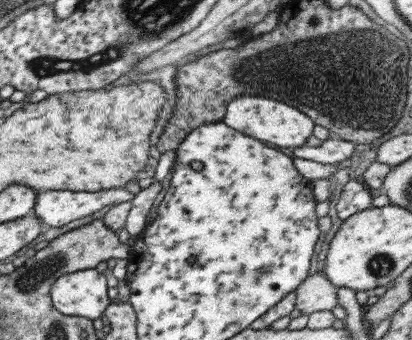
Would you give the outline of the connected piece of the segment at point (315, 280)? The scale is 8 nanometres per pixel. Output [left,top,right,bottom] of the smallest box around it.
[294,273,336,315]

